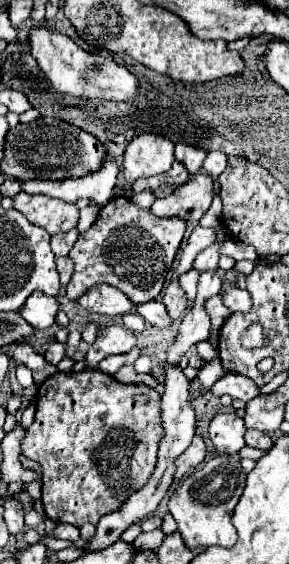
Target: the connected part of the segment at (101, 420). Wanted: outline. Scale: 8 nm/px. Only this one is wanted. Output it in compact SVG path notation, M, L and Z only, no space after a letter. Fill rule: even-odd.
M83 369L81 373L55 373L43 381L37 391L35 421L27 427L21 441L21 451L27 459L41 465L43 473L43 509L55 523L71 523L81 527L117 511L127 497L139 491L157 467L157 447L165 437L161 427L161 395L143 385L119 383L115 377L99 369ZM145 395L147 403L137 403L135 397Z

